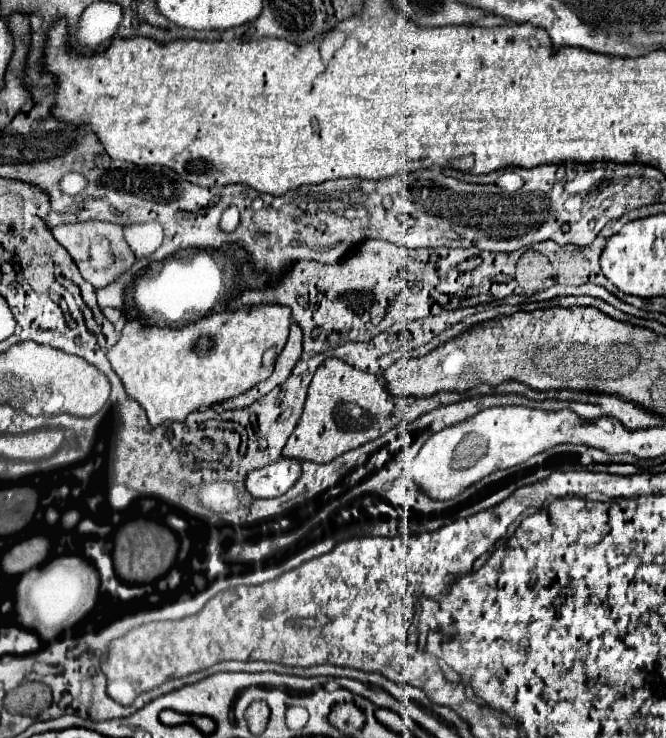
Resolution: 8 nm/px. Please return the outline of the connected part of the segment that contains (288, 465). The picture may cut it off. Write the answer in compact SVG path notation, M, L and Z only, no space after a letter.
M280 458L274 464L252 470L244 486L252 498L276 498L282 496L300 478L300 462Z

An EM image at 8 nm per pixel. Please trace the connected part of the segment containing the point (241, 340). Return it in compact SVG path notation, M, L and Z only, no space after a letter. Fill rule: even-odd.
M280 304L216 312L178 330L142 326L138 320L132 320L124 326L116 346L108 350L108 360L128 396L136 398L146 410L152 426L166 420L184 422L200 406L220 404L266 380L272 368L262 364L262 354L268 348L276 348L278 352L284 348L290 324L290 310ZM200 336L212 338L212 348L204 356L194 352Z

